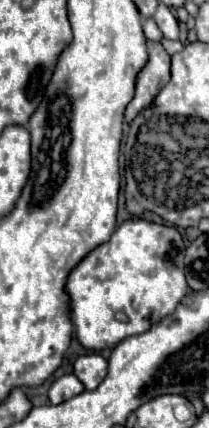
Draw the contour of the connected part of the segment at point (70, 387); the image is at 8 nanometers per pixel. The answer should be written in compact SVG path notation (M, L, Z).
M66 374L52 382L48 390L48 398L50 398L50 404L60 404L80 392L84 392L84 384L74 374Z

